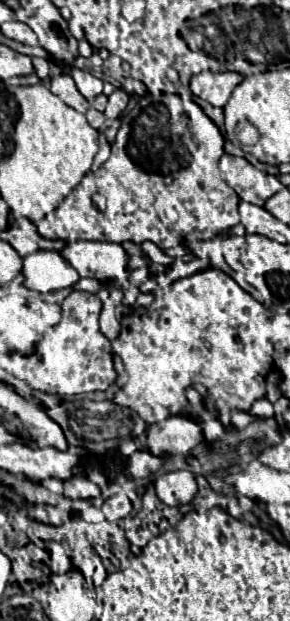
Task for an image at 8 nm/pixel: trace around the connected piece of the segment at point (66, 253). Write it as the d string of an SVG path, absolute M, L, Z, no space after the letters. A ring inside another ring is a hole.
M75 241L61 249L63 259L75 267L79 277L93 277L99 281L115 279L123 283L129 277L127 253L117 243L103 241Z

